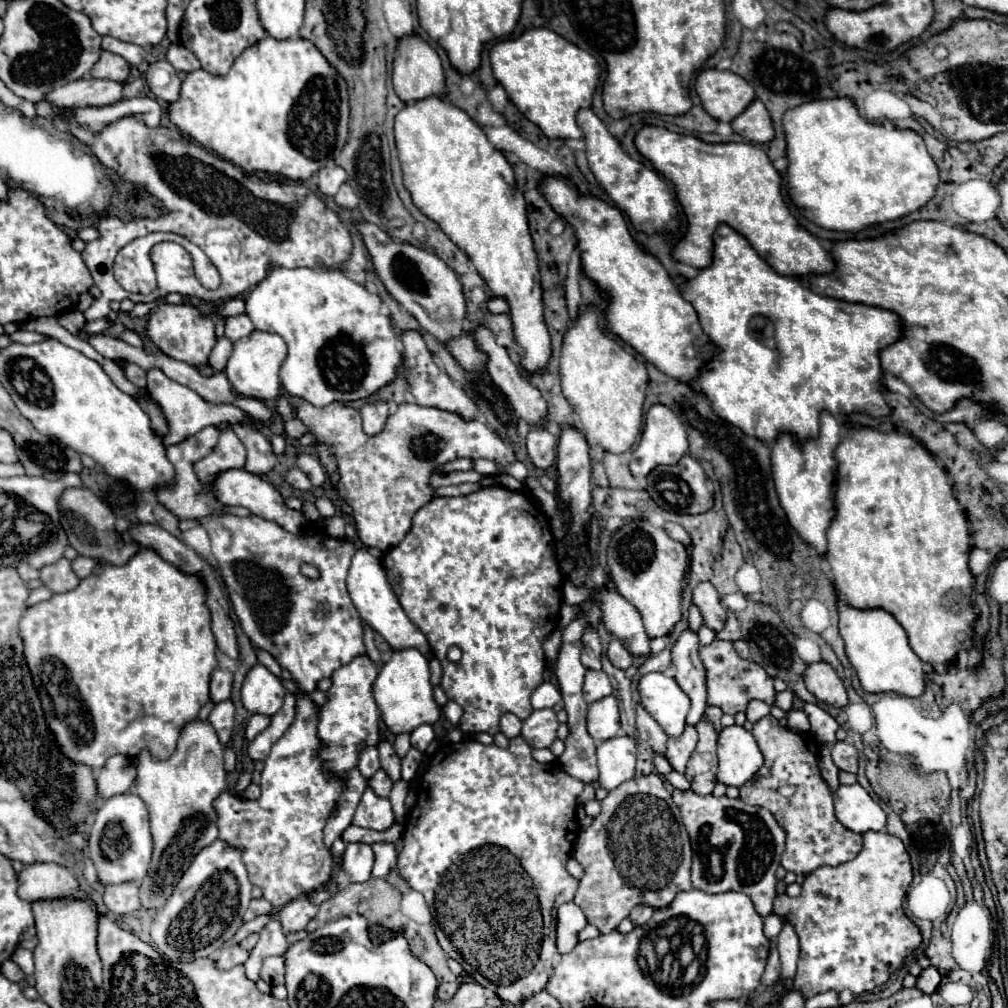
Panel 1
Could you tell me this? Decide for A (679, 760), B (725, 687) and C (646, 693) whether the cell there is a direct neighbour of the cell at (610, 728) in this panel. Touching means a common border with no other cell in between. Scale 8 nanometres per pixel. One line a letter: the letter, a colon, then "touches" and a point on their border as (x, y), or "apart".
A: apart
B: apart
C: apart

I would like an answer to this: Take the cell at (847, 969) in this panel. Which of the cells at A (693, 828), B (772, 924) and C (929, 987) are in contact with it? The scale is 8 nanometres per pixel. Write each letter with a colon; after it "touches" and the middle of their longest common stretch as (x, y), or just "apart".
A: touches (773, 902)
B: touches (778, 915)
C: apart

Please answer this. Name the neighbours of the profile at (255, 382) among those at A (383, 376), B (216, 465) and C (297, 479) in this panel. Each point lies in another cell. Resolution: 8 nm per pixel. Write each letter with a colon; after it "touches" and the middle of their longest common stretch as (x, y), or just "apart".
A: touches (286, 352)
B: apart
C: apart

